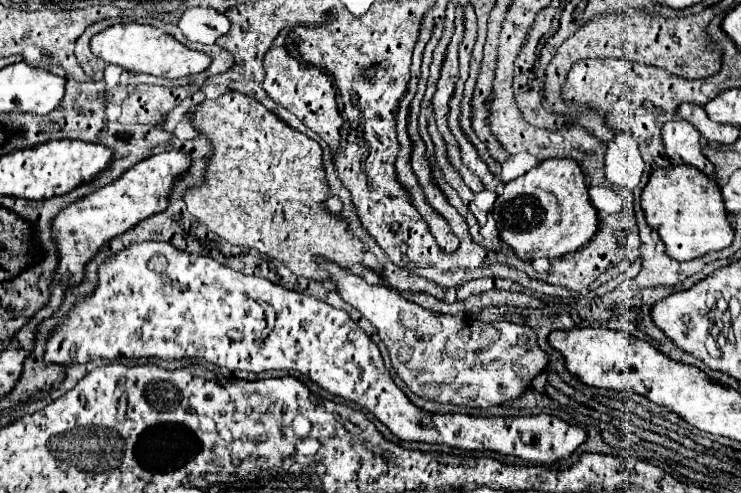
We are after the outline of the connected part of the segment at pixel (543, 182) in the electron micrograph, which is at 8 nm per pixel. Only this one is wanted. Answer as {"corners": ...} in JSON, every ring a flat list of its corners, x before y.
{"corners":[[550,158,530,172,506,182,494,210,500,238,522,260,560,258,588,244,598,230,598,214,590,204,582,168,570,158]]}

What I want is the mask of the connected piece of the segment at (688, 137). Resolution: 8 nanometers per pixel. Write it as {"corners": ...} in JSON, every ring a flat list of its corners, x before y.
{"corners":[[680,118,666,122,662,128,662,140,666,146,666,154,674,160,682,160,684,164,690,164,704,172,706,176,714,174,712,164,708,158,702,154,700,146,700,132,696,128]]}

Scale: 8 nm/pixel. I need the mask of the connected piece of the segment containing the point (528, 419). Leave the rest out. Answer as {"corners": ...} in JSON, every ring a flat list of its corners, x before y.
{"corners":[[142,242,124,248,98,270,100,284,96,294,80,300,70,316,53,330,46,350,46,362,68,362,74,352,74,362,86,364,96,358,206,358,210,364,226,366,230,370,298,370,310,376,312,382,324,390,342,396,350,402,370,410,384,422,400,440,408,442,438,442,462,450,492,450,500,454,518,456,530,464,554,464,572,454,584,440,586,430,572,426,556,416,468,416,468,414,430,414,414,406,408,396,394,384,388,368,382,362,378,346,366,332,348,316,348,312,328,306,326,302,272,284,260,276,246,276,232,268,218,264,212,258,188,254,166,242]]}

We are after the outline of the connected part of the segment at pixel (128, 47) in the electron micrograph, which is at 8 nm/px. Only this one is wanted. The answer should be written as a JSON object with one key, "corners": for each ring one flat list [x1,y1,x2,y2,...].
{"corners":[[136,22,116,24,96,34,92,38,92,52,104,62,116,64,128,72,152,74,152,76,162,76,162,78,182,78,182,76,198,74,198,72,204,72,212,62,208,54,190,50,188,46,180,44,164,30,148,26,148,24,136,24]]}

